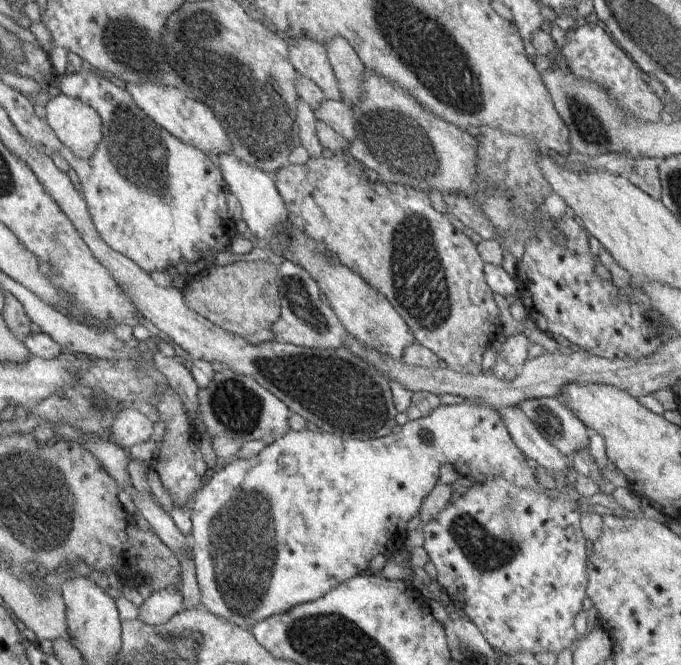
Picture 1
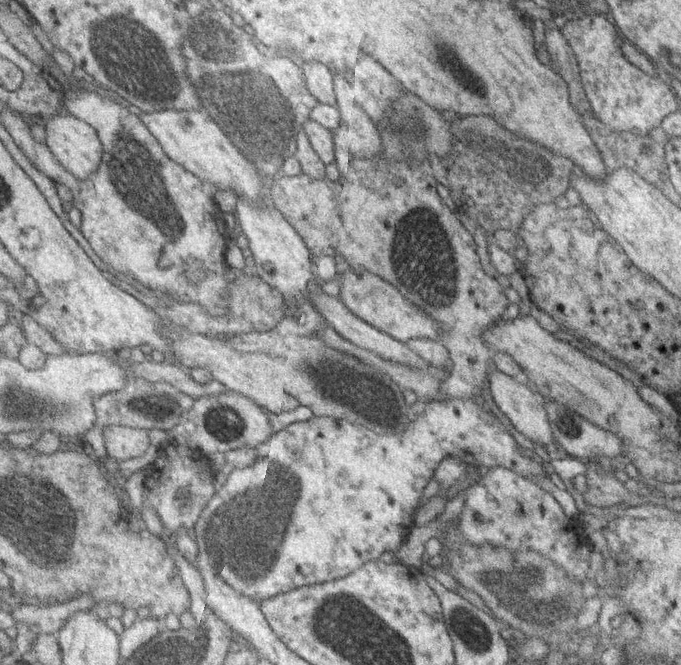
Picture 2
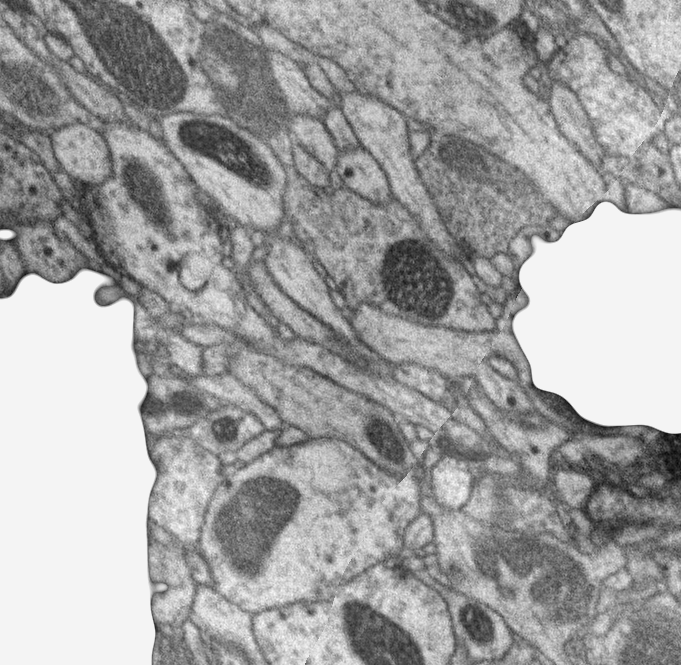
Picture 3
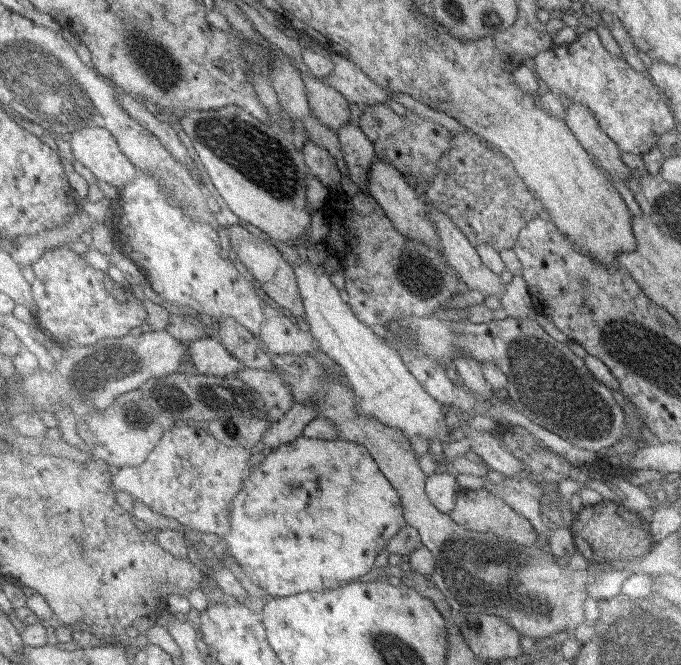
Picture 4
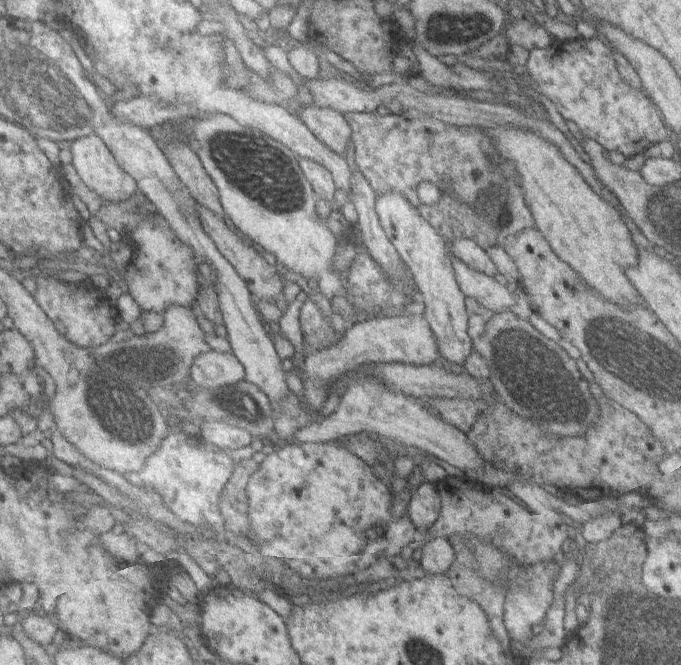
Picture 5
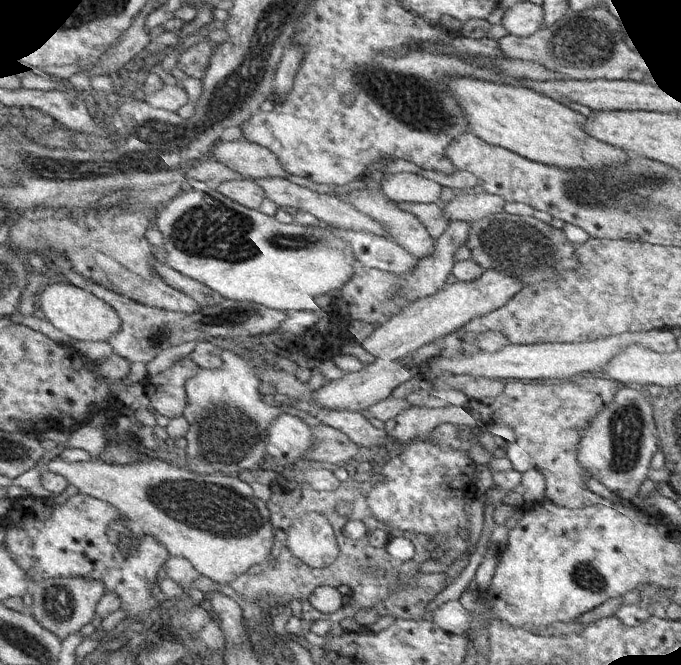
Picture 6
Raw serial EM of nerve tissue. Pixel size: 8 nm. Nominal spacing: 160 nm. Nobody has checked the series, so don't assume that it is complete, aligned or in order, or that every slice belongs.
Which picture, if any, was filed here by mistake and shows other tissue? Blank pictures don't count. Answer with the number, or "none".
none

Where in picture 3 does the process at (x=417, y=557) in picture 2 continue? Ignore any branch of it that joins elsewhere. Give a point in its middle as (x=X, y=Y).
(x=453, y=481)

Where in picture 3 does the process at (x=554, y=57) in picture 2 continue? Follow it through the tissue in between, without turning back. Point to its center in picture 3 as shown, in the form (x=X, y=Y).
(x=571, y=116)

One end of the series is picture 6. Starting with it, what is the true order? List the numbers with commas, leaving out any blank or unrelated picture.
6, 5, 4, 3, 2, 1

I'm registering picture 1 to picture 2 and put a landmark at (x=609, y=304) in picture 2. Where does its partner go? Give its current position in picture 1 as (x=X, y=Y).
(x=606, y=316)

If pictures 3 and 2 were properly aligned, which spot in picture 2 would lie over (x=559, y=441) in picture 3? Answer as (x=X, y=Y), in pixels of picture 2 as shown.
(x=557, y=438)

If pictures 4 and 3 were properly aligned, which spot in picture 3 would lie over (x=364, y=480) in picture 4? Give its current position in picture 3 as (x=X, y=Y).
(x=359, y=489)

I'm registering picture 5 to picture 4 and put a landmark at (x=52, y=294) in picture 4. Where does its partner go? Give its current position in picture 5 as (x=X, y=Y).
(x=41, y=296)

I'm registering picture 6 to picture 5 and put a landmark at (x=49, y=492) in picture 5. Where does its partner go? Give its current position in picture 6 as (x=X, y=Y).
(x=188, y=617)

